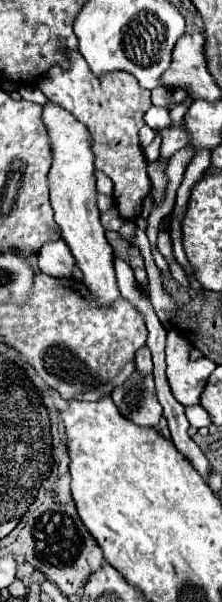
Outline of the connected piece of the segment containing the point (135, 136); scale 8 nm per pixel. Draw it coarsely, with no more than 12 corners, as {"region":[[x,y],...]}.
{"region":[[73,51],[39,89],[93,139],[115,207],[139,217],[149,177],[139,129],[151,91],[123,71],[91,75]]}

